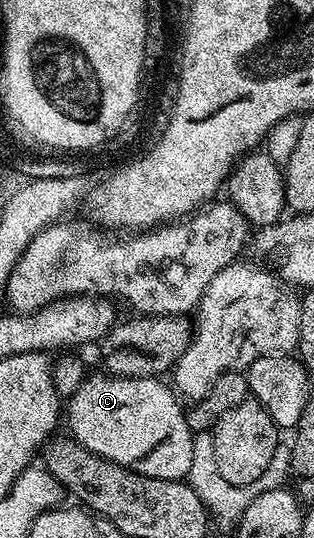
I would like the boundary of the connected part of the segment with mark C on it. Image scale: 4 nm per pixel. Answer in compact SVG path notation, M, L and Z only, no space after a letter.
M105 371L100 372L90 372L79 391L75 391L72 397L68 398L69 425L73 428L71 433L76 441L90 449L96 457L105 457L116 465L137 467L140 466L137 465L140 461L145 461L143 471L148 477L158 477L164 481L188 478L195 433L187 420L187 413L181 410L182 402L178 394L166 382L165 386L160 376L120 377Z

